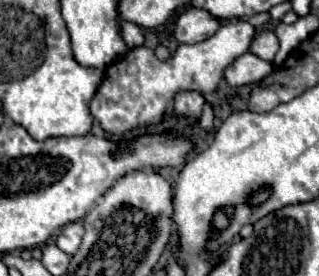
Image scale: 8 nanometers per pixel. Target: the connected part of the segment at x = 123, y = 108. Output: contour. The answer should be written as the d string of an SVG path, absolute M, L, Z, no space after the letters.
M224 22L222 28L196 44L180 44L168 60L158 60L146 46L132 48L112 66L108 66L104 80L90 104L92 116L100 122L102 130L110 134L122 134L136 126L154 124L174 112L172 98L180 90L196 90L210 94L216 90L224 70L244 52L248 52L254 40L256 28L250 22Z

